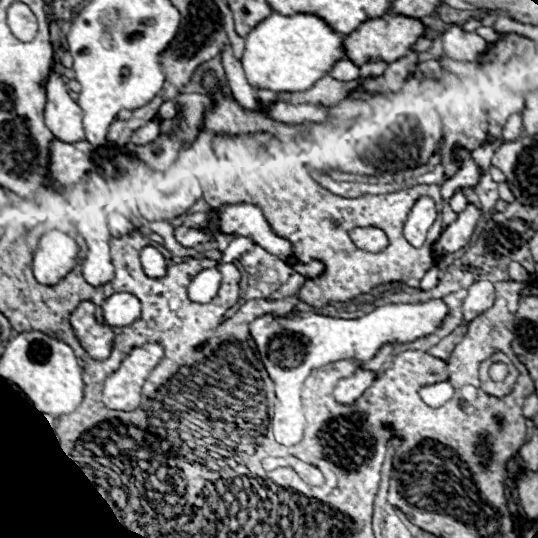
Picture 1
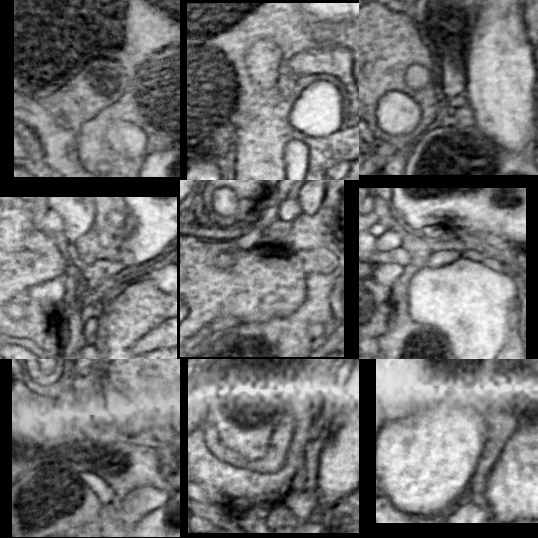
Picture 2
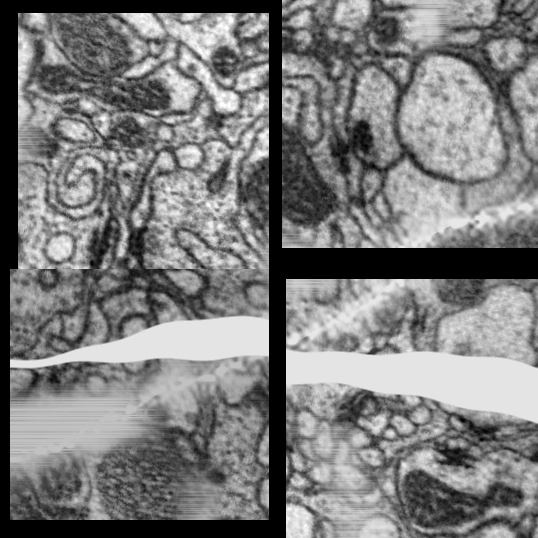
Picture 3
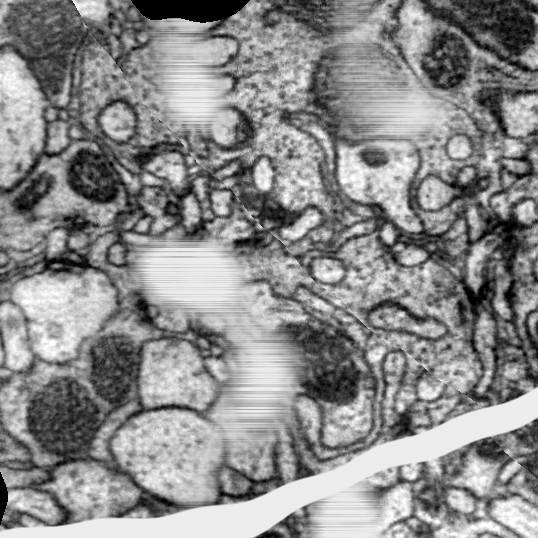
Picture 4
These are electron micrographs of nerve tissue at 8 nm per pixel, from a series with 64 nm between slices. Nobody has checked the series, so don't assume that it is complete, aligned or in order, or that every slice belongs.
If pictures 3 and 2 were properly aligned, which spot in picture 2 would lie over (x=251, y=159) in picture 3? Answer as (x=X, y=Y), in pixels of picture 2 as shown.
(x=219, y=418)

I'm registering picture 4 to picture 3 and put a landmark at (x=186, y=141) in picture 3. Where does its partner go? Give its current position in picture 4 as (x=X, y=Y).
(x=436, y=394)

